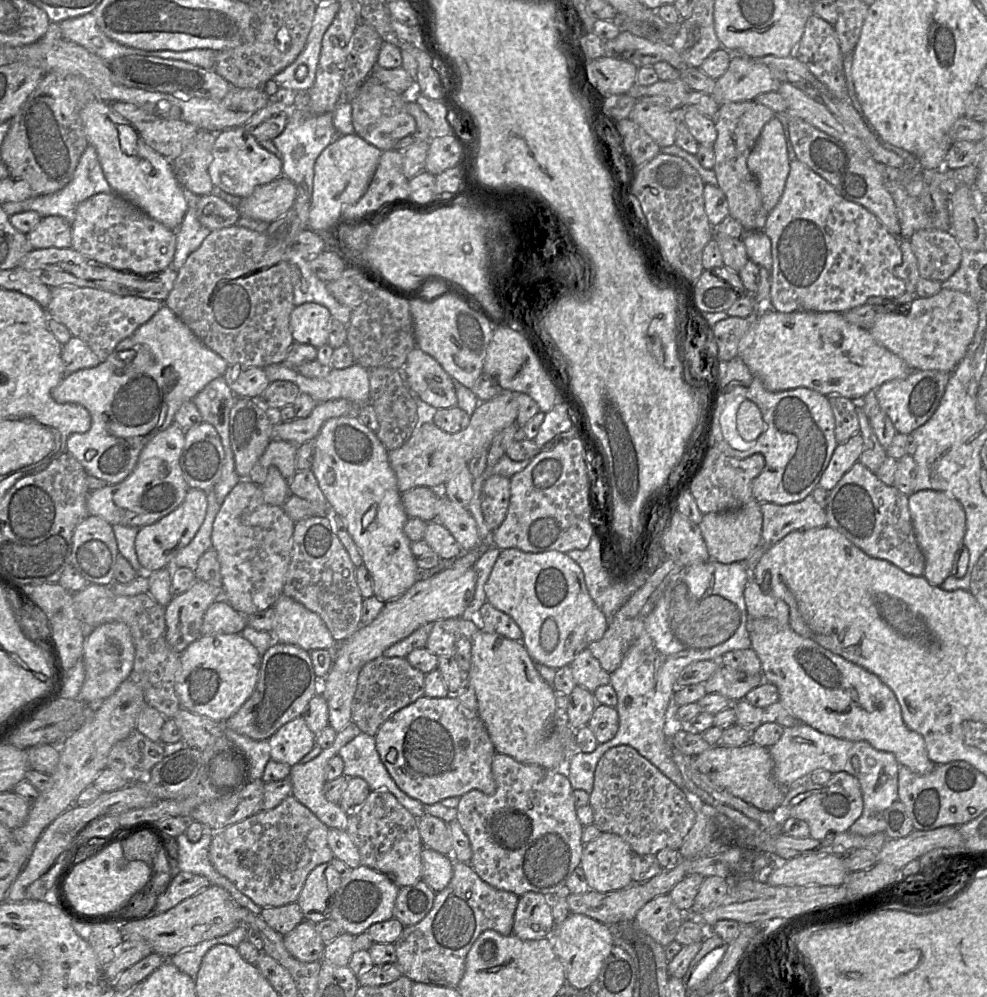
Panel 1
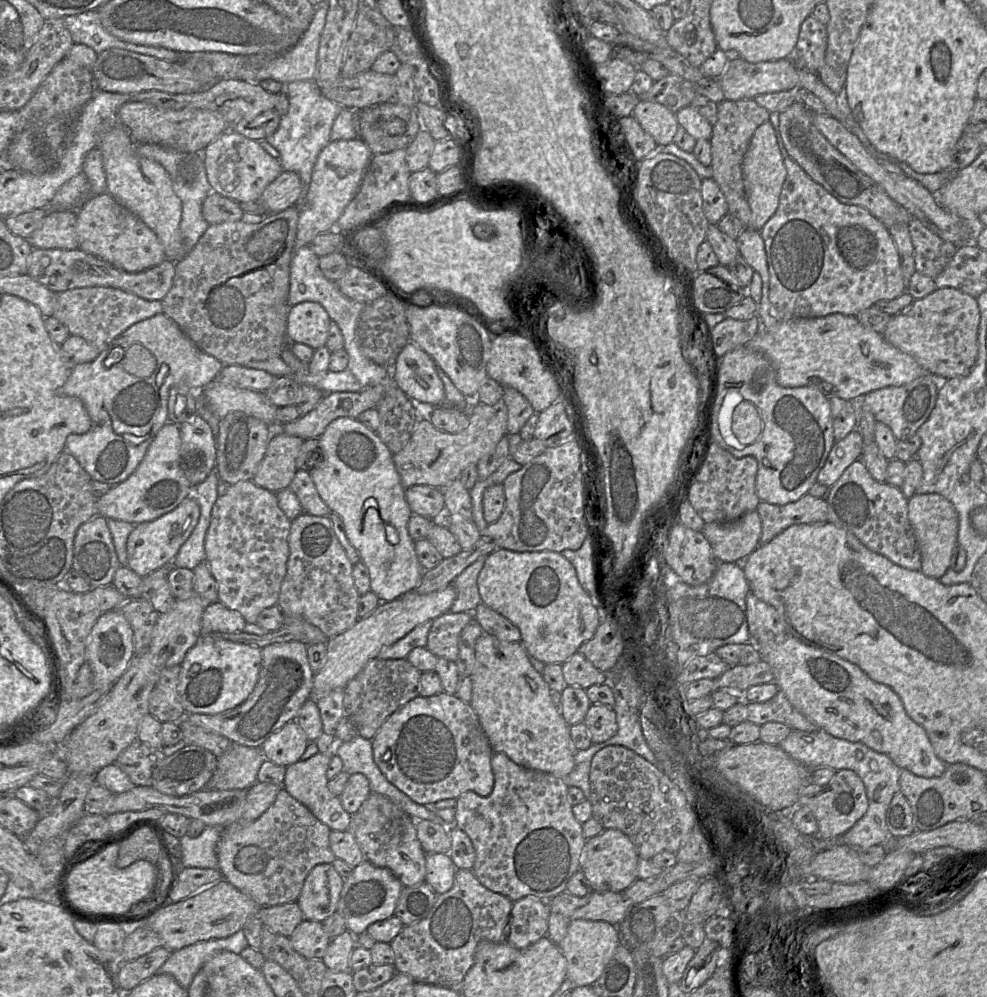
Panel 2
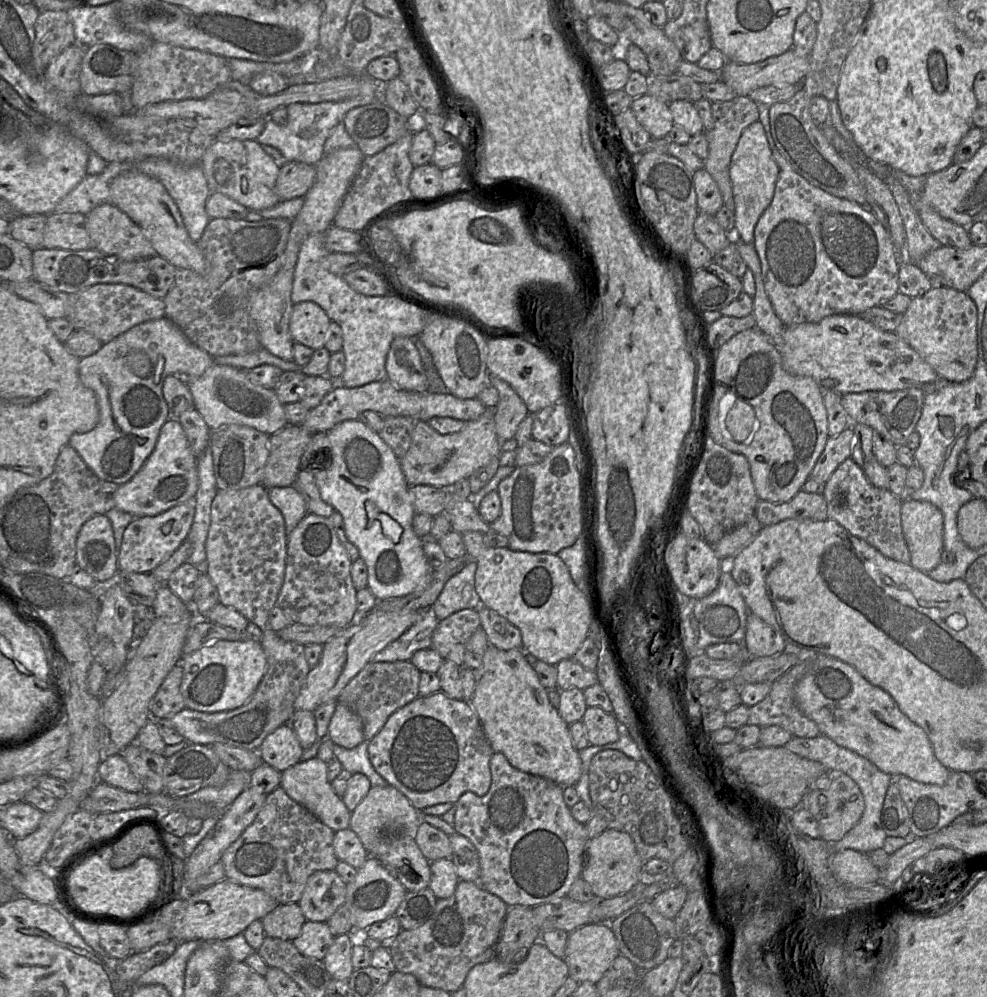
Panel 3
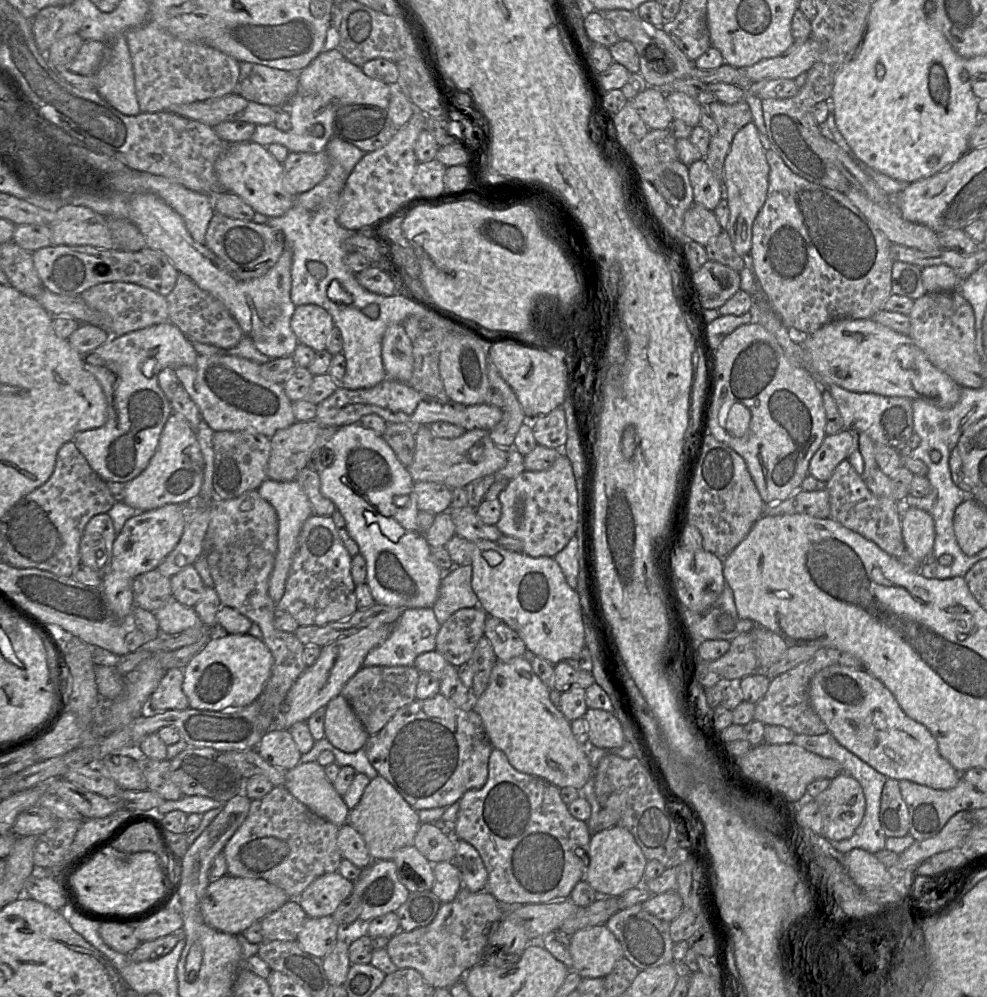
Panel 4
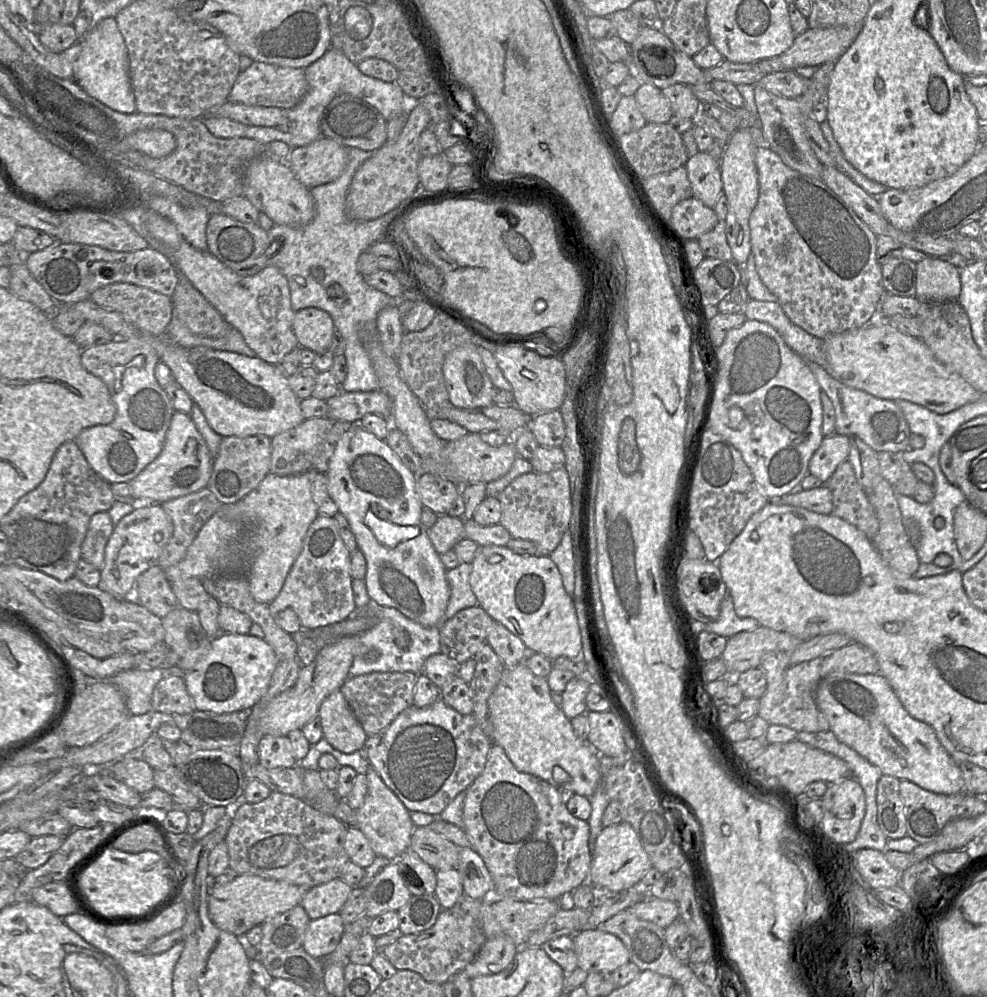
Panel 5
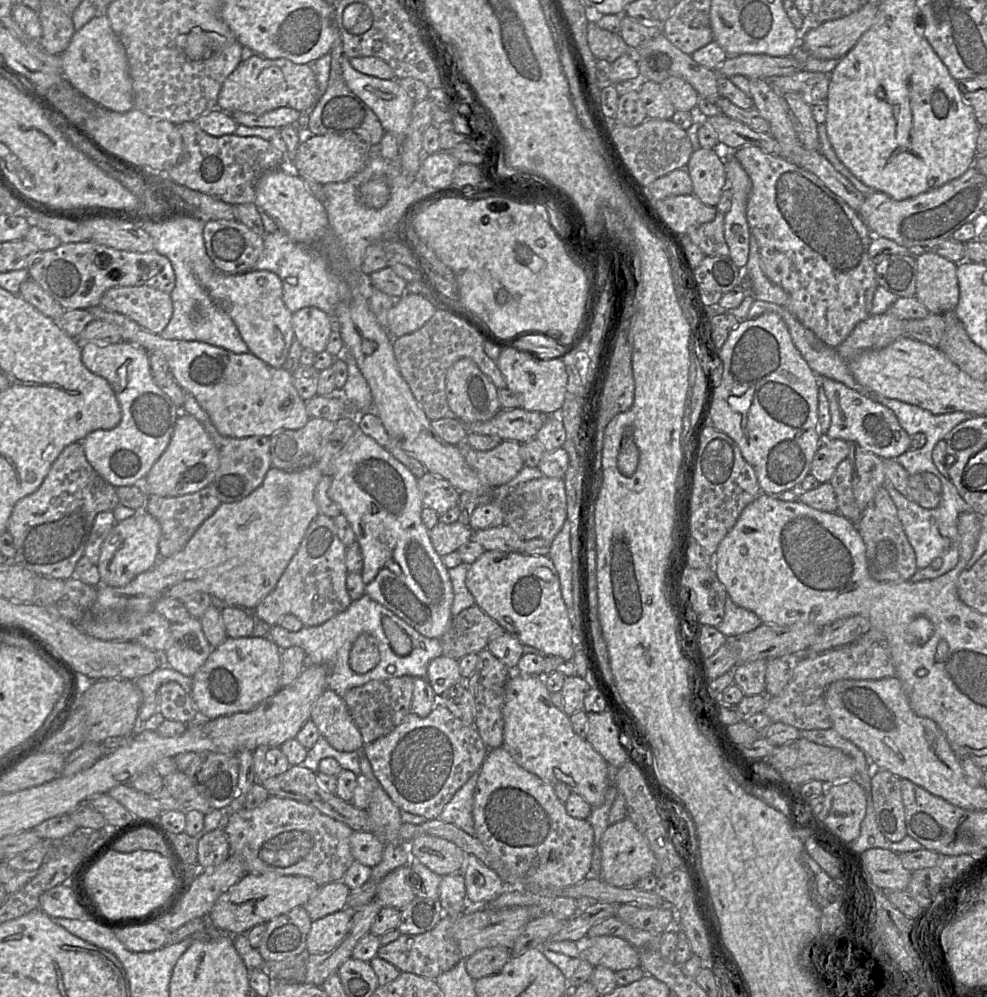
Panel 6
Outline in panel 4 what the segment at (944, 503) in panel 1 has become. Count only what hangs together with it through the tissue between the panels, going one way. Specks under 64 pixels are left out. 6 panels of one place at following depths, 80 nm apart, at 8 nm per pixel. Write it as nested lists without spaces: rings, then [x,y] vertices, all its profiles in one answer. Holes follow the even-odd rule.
[[[905,507],[901,517],[905,551],[920,564],[931,559],[935,539],[932,516],[924,510]]]

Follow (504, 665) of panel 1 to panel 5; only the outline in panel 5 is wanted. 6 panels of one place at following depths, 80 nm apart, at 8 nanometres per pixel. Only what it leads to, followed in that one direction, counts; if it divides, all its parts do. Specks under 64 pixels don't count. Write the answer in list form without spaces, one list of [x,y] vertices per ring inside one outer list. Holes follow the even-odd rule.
[[[524,664],[506,668],[503,676],[488,700],[492,723],[492,742],[501,746],[513,765],[520,772],[532,774],[555,788],[564,787],[575,794],[591,797],[600,781],[599,753],[574,733],[571,719],[558,708],[552,698],[546,678],[538,677]]]

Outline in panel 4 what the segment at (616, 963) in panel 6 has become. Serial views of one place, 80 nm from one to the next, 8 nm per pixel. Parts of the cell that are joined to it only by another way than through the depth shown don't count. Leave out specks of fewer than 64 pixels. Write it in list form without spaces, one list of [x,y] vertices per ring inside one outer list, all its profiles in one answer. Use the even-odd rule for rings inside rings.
[[[606,924],[581,929],[570,937],[570,954],[572,957],[572,968],[582,979],[605,978],[614,968],[618,960],[624,957],[623,949],[607,928]]]

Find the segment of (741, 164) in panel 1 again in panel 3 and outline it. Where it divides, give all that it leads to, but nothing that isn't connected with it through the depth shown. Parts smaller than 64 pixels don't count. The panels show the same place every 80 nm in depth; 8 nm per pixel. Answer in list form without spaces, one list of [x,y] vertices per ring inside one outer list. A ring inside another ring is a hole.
[[[736,96],[729,101],[712,102],[711,111],[714,125],[711,130],[706,131],[709,153],[707,159],[704,161],[704,168],[716,182],[722,195],[724,206],[734,211],[735,203],[729,174],[731,157],[743,130],[751,123],[759,120],[759,109],[757,103],[752,101],[748,96]]]

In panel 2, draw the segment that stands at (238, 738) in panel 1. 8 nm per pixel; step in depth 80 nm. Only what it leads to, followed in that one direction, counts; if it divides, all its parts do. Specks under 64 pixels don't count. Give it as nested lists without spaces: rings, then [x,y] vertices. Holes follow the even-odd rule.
[[[237,743],[217,759],[217,768],[204,789],[247,790],[257,782],[265,756],[259,747]]]

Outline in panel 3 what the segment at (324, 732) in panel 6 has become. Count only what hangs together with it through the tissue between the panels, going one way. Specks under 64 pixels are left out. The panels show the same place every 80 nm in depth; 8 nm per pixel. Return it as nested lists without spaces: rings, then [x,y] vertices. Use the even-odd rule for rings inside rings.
[[[337,702],[329,722],[328,737],[332,743],[346,749],[353,749],[365,741],[360,717],[349,707]]]

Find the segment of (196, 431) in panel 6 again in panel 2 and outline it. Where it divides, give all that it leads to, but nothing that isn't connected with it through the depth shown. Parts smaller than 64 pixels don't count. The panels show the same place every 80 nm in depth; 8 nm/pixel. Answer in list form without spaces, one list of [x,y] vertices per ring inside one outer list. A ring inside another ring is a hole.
[[[168,421],[155,435],[146,454],[136,470],[123,482],[114,485],[104,495],[97,499],[98,515],[139,524],[152,521],[163,514],[172,511],[184,499],[192,494],[193,487],[186,478],[180,465],[181,432],[177,424]]]

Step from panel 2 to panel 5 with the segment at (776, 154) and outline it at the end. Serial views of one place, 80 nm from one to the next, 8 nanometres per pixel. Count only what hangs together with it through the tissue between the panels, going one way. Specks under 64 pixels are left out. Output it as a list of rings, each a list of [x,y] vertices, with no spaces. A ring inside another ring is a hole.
[[[742,127],[731,135],[720,160],[723,193],[729,203],[725,219],[725,233],[736,264],[745,264],[751,253],[749,218],[759,196],[758,172],[755,164],[756,148],[749,128]]]

